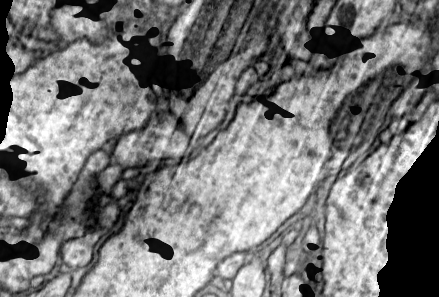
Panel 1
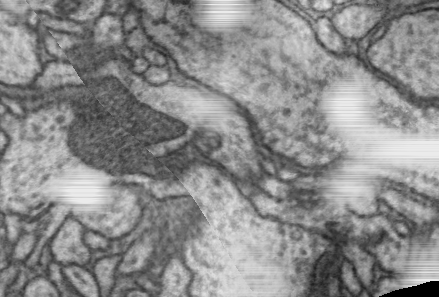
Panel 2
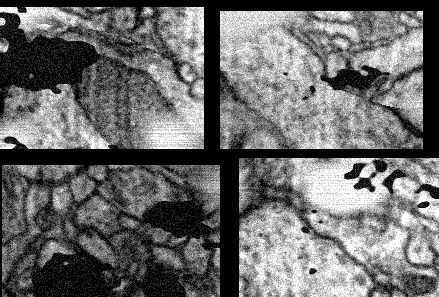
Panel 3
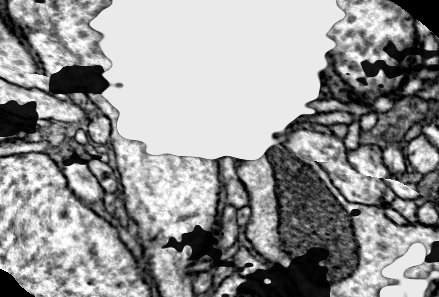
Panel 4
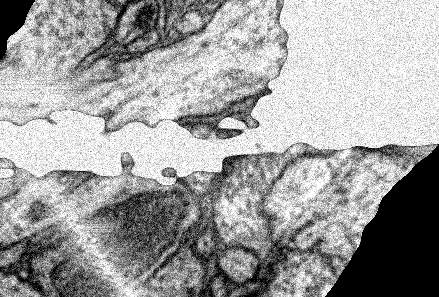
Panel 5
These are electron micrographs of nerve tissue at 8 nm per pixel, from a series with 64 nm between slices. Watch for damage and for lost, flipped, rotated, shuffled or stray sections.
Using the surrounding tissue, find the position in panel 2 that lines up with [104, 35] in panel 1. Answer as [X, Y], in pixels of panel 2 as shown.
[176, 271]

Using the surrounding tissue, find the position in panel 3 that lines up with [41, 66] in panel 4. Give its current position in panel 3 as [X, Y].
[410, 124]

